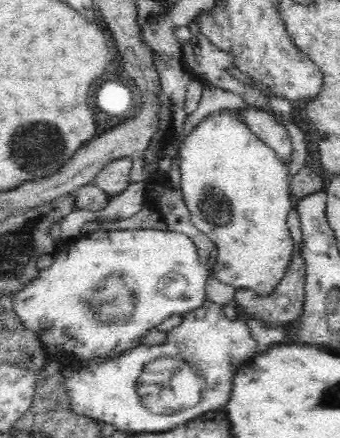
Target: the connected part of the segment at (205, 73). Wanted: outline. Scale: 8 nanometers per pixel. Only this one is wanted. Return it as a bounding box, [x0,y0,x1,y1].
[182,20,268,108]

